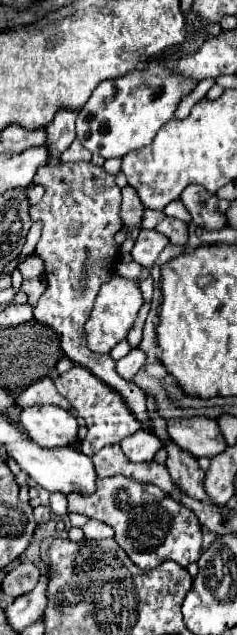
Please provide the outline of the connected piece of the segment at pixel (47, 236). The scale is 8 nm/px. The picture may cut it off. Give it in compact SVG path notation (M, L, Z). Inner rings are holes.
M78 160L78 162L56 162L56 166L52 164L54 162L46 162L46 164L42 164L42 168L38 168L38 172L34 176L34 184L44 186L44 196L36 206L30 208L30 220L42 224L42 236L36 244L34 254L38 254L44 260L44 280L46 280L46 290L34 308L34 318L40 324L50 326L56 332L56 336L60 338L60 344L62 344L62 352L72 362L88 368L96 378L100 378L104 384L108 384L110 388L120 392L120 396L124 396L124 402L128 404L132 414L146 428L150 428L148 410L146 410L146 396L140 392L140 388L134 382L126 382L124 378L118 376L116 362L110 358L110 354L92 352L86 346L86 334L84 334L84 324L92 312L92 306L94 306L94 300L96 300L100 286L106 280L112 280L114 276L118 276L116 264L118 264L118 256L120 256L120 246L114 242L114 234L122 228L120 188L114 182L114 174L106 172L102 166L94 166L92 162Z

